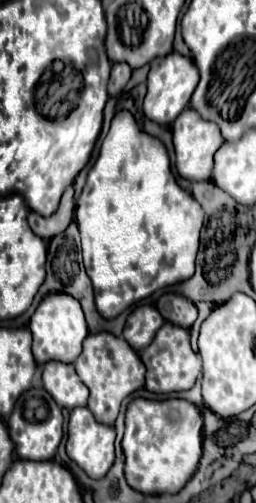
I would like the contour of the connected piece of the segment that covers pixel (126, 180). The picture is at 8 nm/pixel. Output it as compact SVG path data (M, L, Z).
M127 110L117 112L111 120L111 128L99 150L99 158L89 170L85 188L77 200L75 222L81 232L83 264L95 288L95 304L99 314L107 320L119 316L123 310L151 296L155 290L181 282L183 278L191 278L195 272L203 210L199 202L175 182L169 156L161 140L145 134Z

